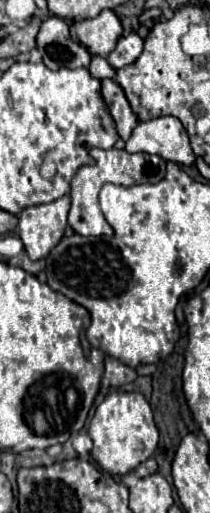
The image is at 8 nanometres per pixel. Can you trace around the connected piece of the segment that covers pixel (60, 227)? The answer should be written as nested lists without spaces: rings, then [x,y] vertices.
[[[69,197],[55,199],[45,205],[33,205],[19,215],[19,237],[31,261],[43,259],[63,237],[67,227]]]

